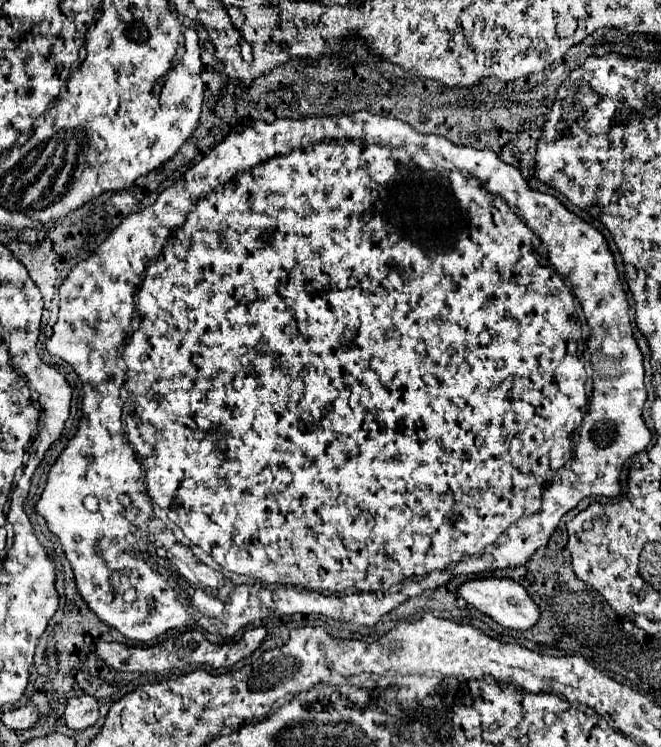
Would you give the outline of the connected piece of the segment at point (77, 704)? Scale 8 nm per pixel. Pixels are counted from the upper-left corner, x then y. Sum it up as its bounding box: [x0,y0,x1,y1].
[66,695,98,731]

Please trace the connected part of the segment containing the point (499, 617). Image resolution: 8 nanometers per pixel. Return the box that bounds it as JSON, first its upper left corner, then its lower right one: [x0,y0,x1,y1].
[458,577,540,631]

